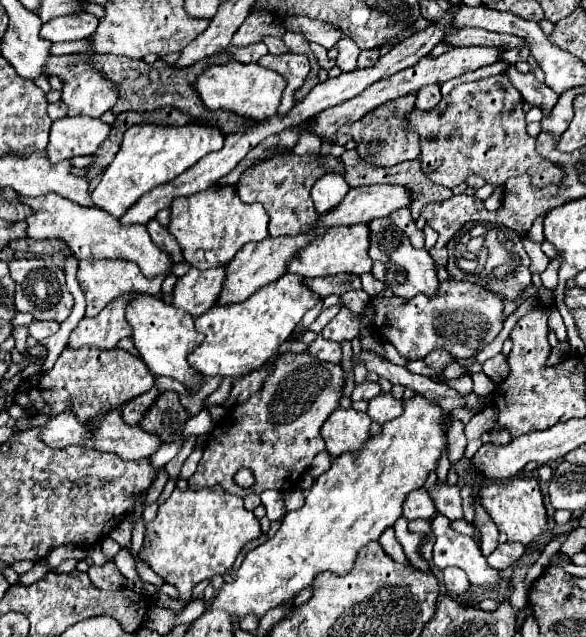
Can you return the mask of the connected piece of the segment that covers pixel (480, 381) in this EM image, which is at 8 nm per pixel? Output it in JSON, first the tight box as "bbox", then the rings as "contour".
{"bbox":[471,373,495,397],"contour":[[[475,373],[475,375],[471,375],[471,379],[473,379],[473,383],[475,383],[473,391],[475,391],[477,395],[487,397],[487,395],[491,395],[491,393],[495,391],[495,383],[493,383],[485,373]]]}

